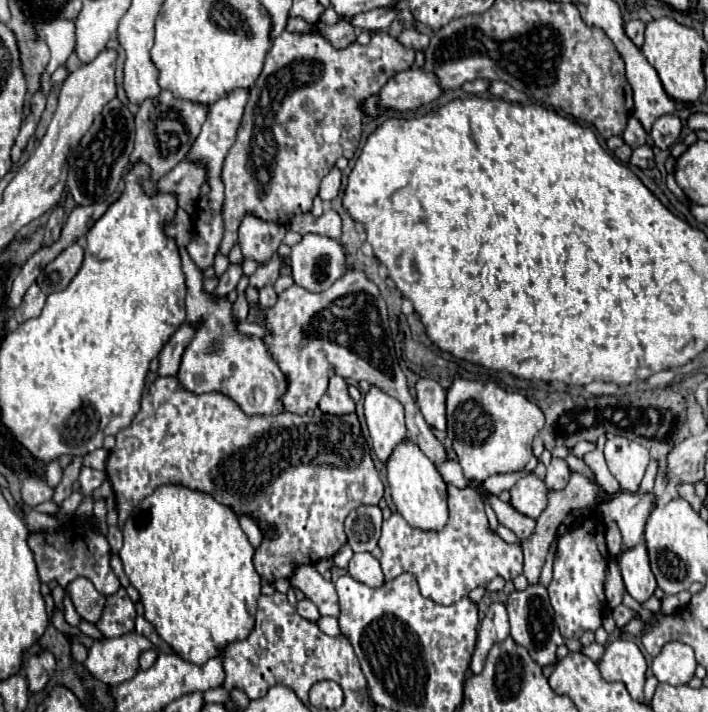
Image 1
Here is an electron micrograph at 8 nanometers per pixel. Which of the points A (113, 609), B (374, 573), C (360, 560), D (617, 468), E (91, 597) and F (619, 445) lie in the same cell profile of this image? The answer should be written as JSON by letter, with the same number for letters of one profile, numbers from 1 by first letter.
{"A":1,"B":2,"C":2,"D":3,"E":4,"F":3}

